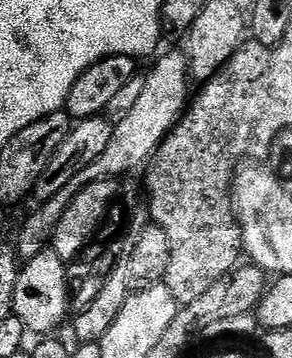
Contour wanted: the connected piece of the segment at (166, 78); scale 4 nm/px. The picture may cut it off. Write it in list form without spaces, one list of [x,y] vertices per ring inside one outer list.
[[[185,52],[166,53],[151,67],[150,74],[147,75],[146,82],[138,93],[138,98],[131,103],[130,110],[116,121],[114,134],[108,142],[108,148],[104,150],[104,155],[100,155],[96,163],[84,167],[84,171],[80,171],[80,175],[76,175],[76,179],[72,179],[72,183],[68,183],[64,191],[56,191],[56,195],[52,195],[50,201],[41,202],[37,206],[38,210],[23,225],[18,235],[18,249],[16,248],[17,256],[23,262],[40,255],[51,244],[64,211],[68,211],[72,199],[76,199],[76,195],[84,187],[97,181],[125,178],[134,173],[133,169],[141,170],[153,158],[159,145],[178,124],[179,117],[187,108],[186,92],[189,91],[190,85],[192,86],[192,78],[188,72],[188,58]]]

